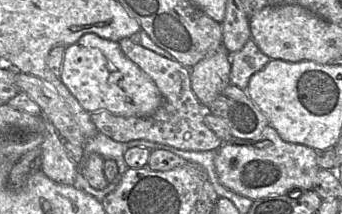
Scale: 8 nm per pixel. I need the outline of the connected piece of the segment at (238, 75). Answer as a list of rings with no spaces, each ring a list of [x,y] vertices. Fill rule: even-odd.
[[[252,38],[240,51],[229,53],[229,59],[231,64],[230,82],[244,90],[246,90],[251,76],[262,70],[271,60],[261,52]]]

